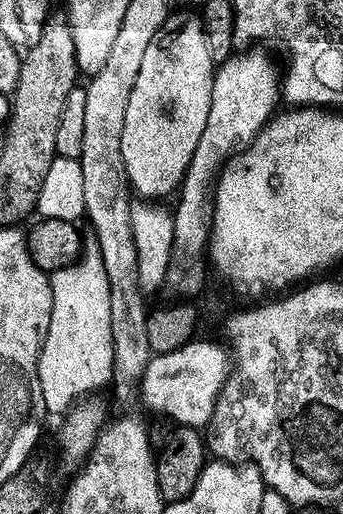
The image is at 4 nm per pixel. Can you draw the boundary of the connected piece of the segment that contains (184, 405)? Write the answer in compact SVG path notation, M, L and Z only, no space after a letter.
M195 337L172 353L150 358L140 380L143 405L150 411L163 411L183 427L205 428L232 366L227 348L218 343Z

